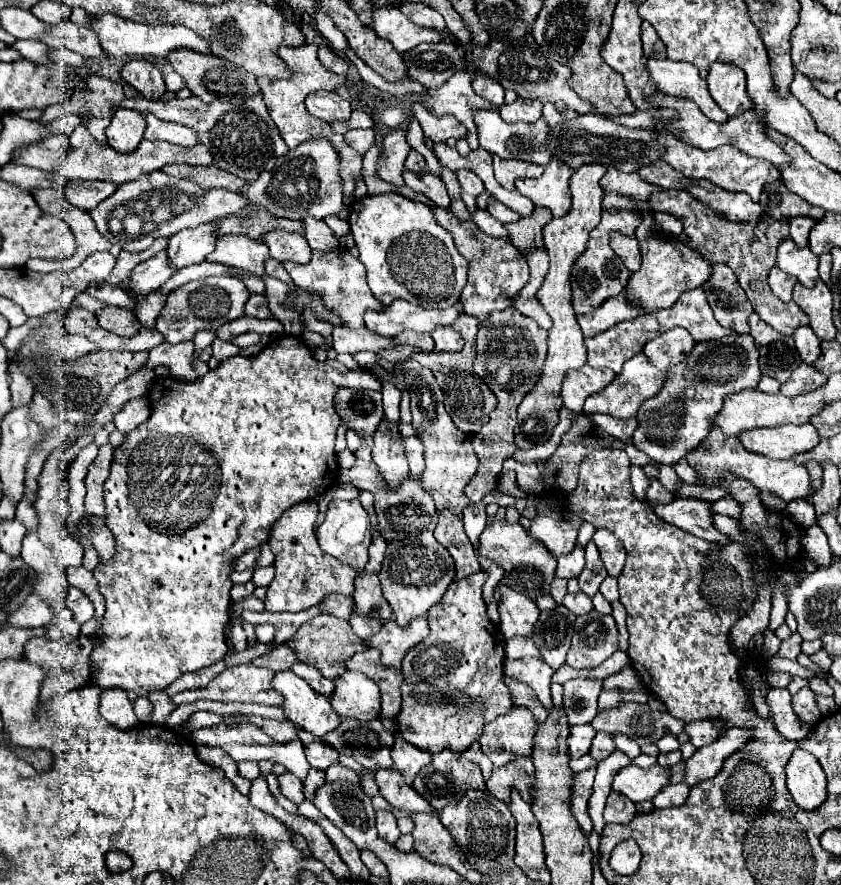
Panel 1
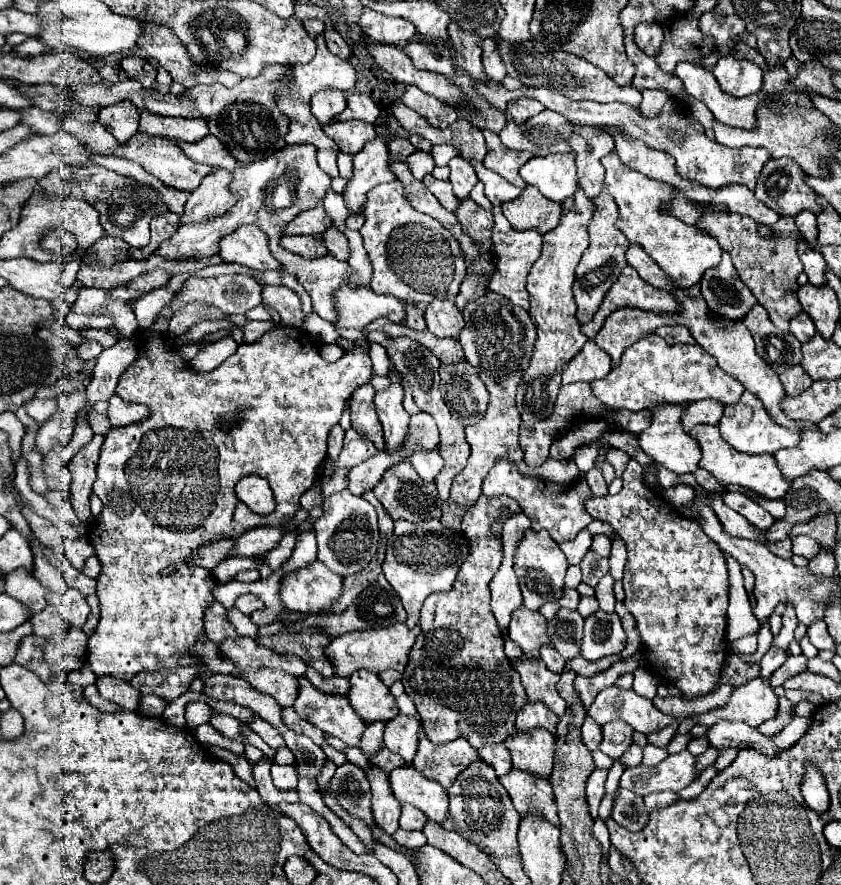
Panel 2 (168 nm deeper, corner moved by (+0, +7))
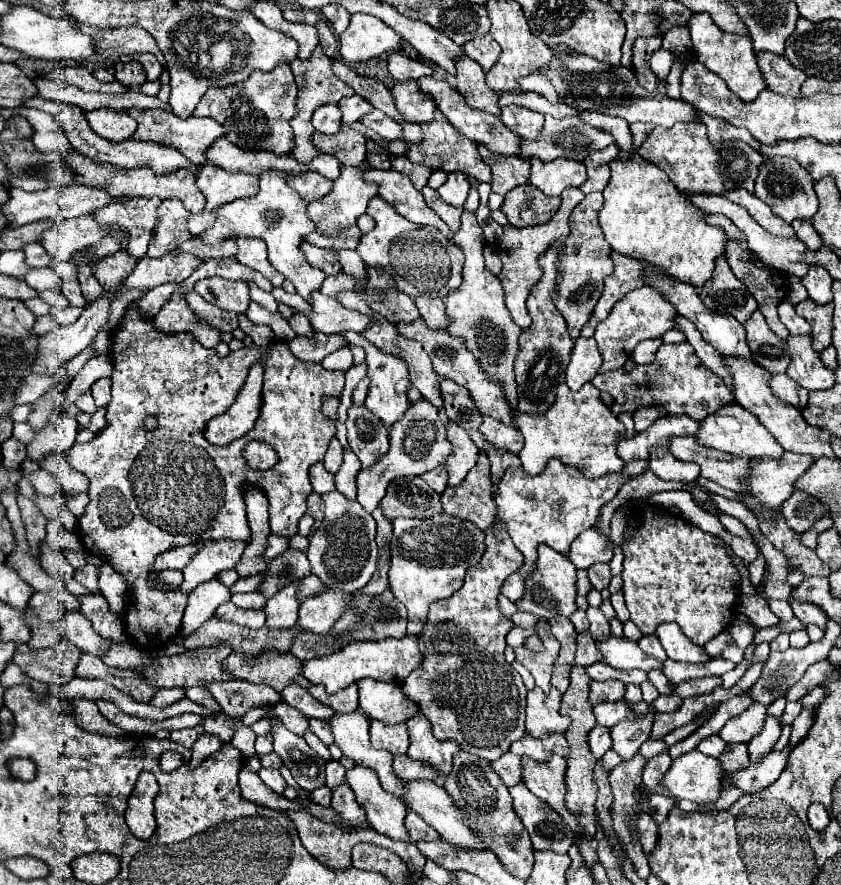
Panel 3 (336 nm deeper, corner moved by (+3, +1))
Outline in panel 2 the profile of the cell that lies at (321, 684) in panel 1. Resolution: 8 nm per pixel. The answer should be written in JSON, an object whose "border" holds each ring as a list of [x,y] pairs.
{"border":[[[312,666],[306,668],[306,678],[308,678],[318,690],[324,690],[326,694],[340,694],[340,696],[346,696],[348,690],[350,690],[348,678],[342,678],[342,676],[322,678],[322,676],[318,674],[318,670],[314,670]]]}

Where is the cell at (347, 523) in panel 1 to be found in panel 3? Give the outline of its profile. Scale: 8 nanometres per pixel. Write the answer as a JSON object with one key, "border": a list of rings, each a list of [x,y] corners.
{"border":[[[333,490],[321,496],[325,502],[325,518],[321,528],[309,538],[309,562],[311,574],[319,576],[327,588],[353,594],[361,590],[377,568],[377,544],[375,544],[375,520],[361,508],[357,500],[347,500],[341,492]]]}

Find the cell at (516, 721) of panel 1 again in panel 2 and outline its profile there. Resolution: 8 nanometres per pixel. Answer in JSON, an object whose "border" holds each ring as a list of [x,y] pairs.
{"border":[[[516,730],[504,740],[504,746],[510,750],[512,766],[518,770],[542,774],[544,778],[550,776],[554,760],[554,736],[548,730]]]}

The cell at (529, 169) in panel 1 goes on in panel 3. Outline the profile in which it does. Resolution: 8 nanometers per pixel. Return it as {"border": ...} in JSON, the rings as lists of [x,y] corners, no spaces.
{"border":[[[479,146],[481,158],[491,166],[493,172],[493,192],[505,196],[509,190],[513,190],[519,184],[527,184],[529,176],[529,160],[517,158],[517,156],[501,156],[499,160],[489,160],[489,150],[485,146]]]}

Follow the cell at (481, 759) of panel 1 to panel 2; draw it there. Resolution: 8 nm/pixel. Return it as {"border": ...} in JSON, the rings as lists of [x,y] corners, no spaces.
{"border":[[[488,744],[488,746],[480,748],[478,754],[480,754],[480,758],[482,758],[486,764],[490,764],[490,766],[496,770],[498,776],[508,774],[510,768],[512,768],[512,764],[510,764],[510,754],[508,754],[508,750],[504,748],[504,744]]]}

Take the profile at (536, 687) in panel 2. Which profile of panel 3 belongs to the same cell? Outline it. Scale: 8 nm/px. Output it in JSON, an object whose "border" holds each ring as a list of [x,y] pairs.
{"border":[[[533,688],[527,694],[527,734],[533,738],[543,738],[553,732],[565,734],[569,728],[569,718],[559,714],[559,706],[561,706],[561,694],[555,688],[551,688],[549,694],[543,694],[541,688]]]}

